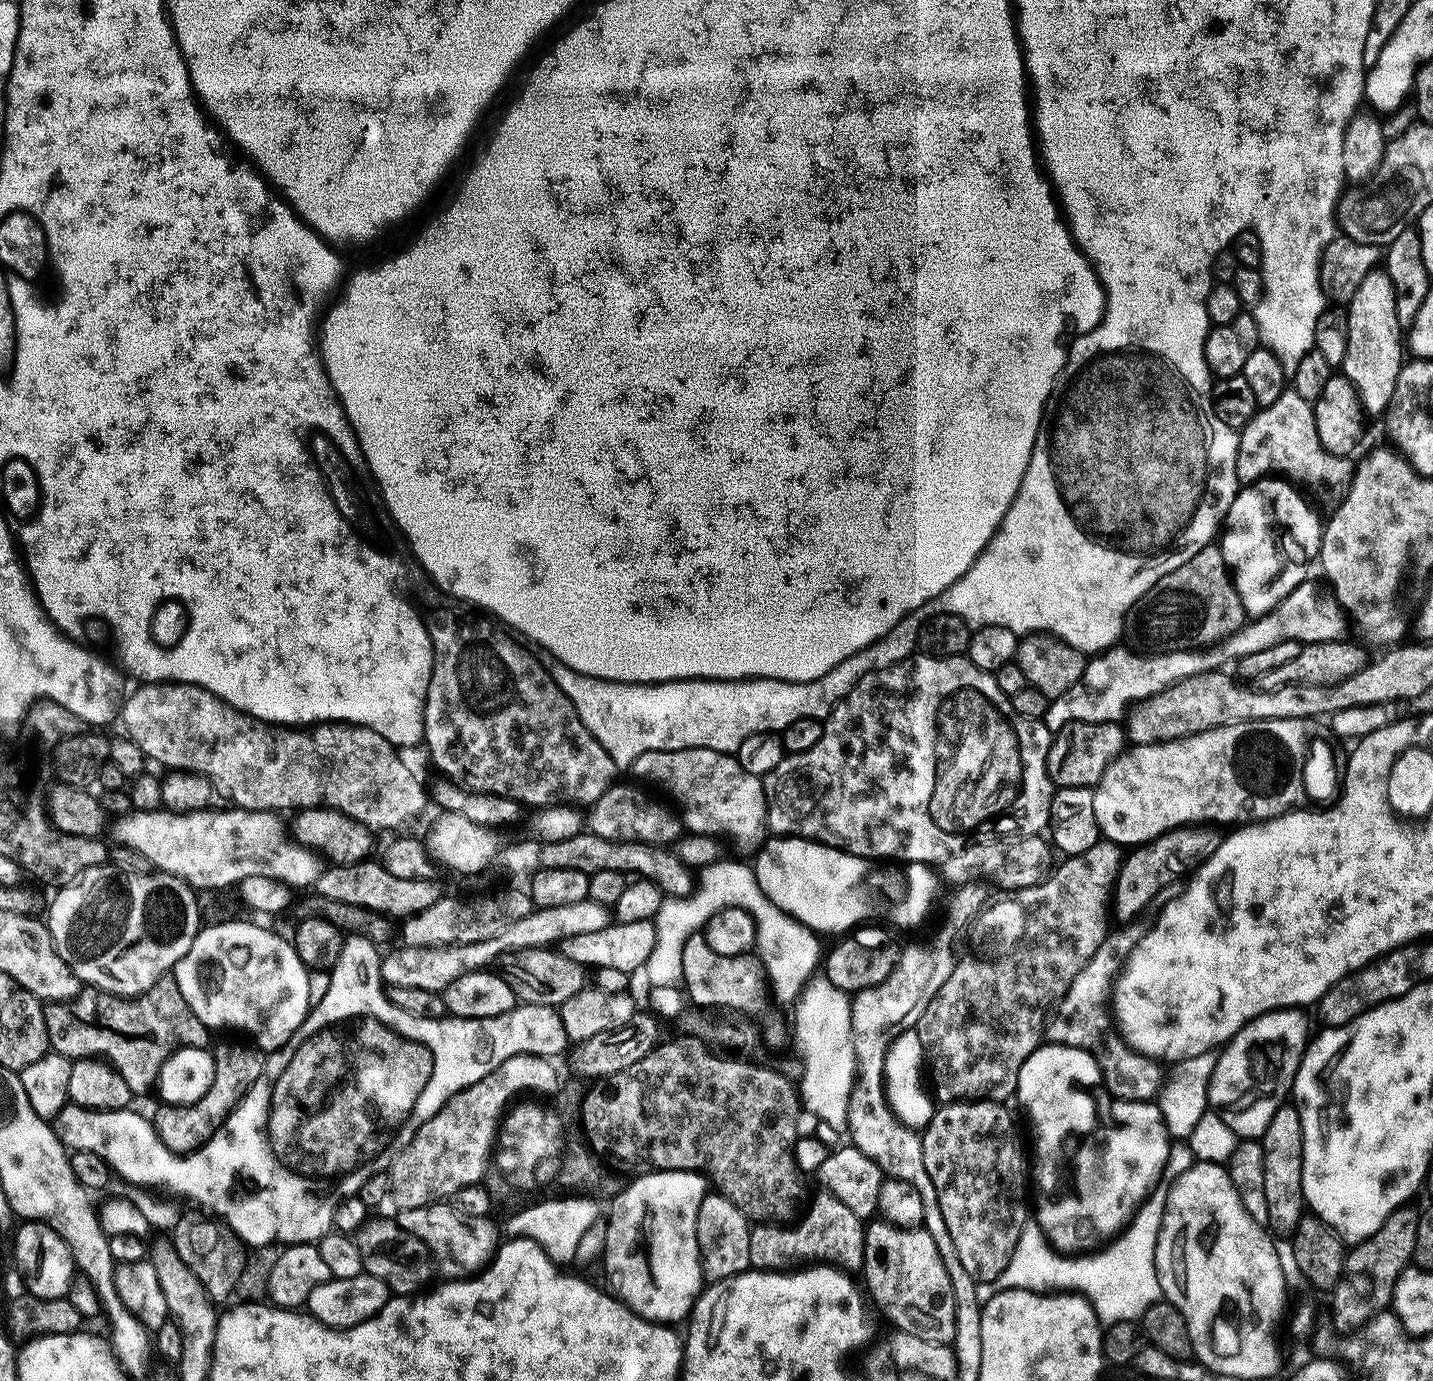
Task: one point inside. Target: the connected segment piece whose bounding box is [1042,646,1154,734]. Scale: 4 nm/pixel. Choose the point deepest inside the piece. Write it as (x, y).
(1113, 680)

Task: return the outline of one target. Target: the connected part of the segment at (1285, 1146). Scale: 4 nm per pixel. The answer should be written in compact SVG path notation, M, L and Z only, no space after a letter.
M1284 1103L1274 1114L1274 1118L1270 1118L1262 1137L1262 1145L1265 1174L1265 1194L1262 1203L1264 1203L1264 1212L1268 1215L1266 1224L1277 1237L1288 1238L1296 1231L1298 1222L1306 1214L1302 1190L1302 1158L1304 1157L1302 1118L1295 1103Z

